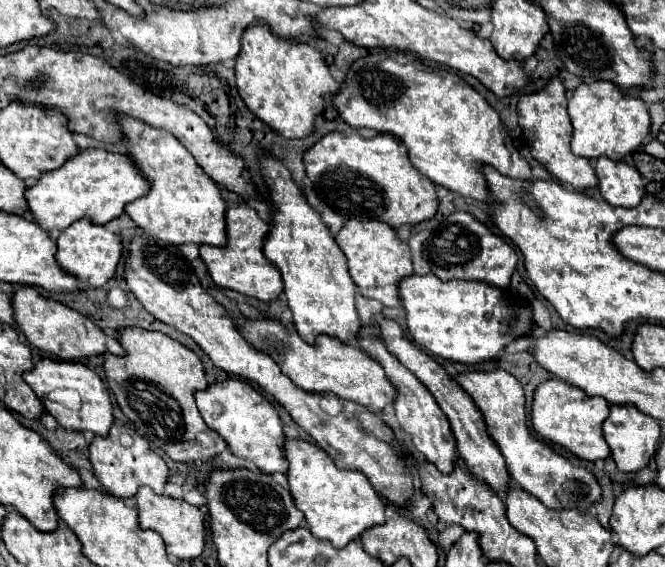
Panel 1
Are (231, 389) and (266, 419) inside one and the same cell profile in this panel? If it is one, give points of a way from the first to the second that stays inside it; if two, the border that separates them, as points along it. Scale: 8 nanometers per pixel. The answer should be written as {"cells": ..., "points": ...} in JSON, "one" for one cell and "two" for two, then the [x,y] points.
{"cells":"one","points":[[233,400]]}

